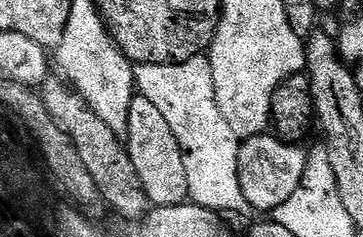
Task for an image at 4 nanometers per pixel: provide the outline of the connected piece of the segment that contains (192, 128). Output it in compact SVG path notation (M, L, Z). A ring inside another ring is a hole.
M207 55L192 57L177 65L137 63L133 67L136 90L155 105L170 125L183 154L188 197L193 205L219 214L251 215L252 209L238 180L241 139L222 116L214 96L213 72Z

